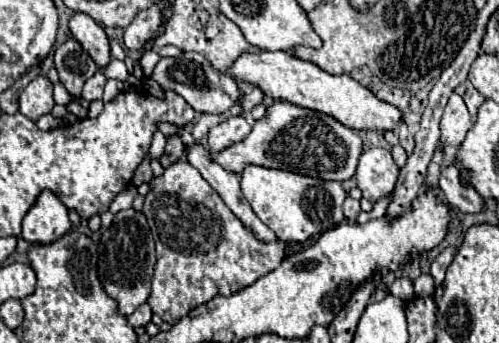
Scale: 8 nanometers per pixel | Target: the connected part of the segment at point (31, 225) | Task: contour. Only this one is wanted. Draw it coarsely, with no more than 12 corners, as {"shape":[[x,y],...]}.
{"shape":[[41,190],[23,218],[23,240],[55,242],[73,226],[67,206]]}

